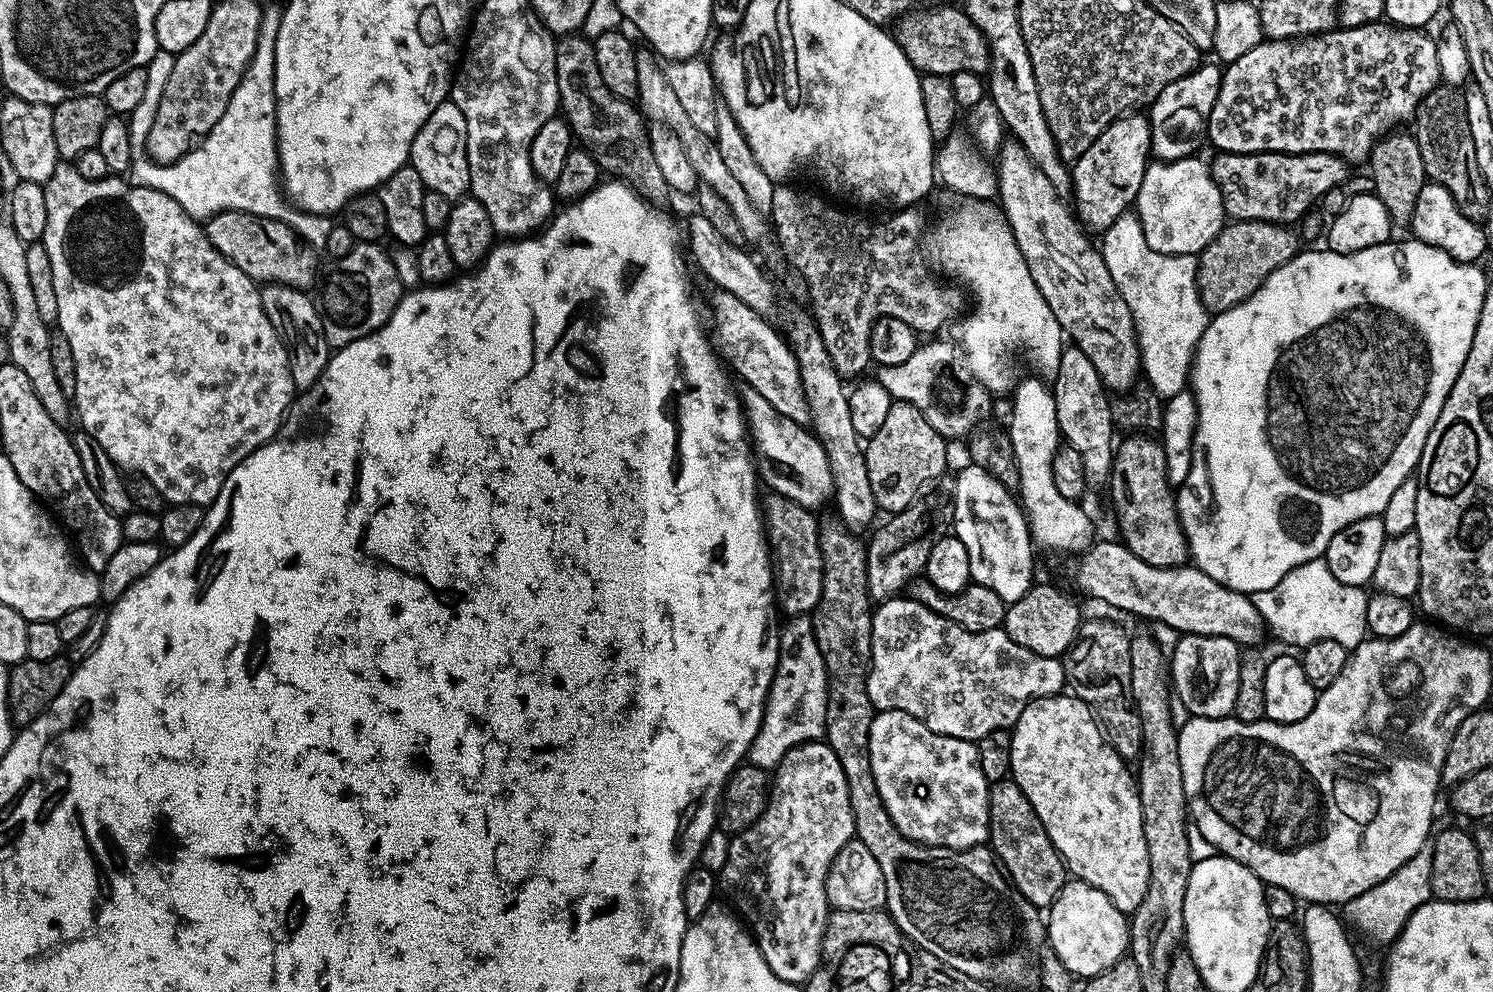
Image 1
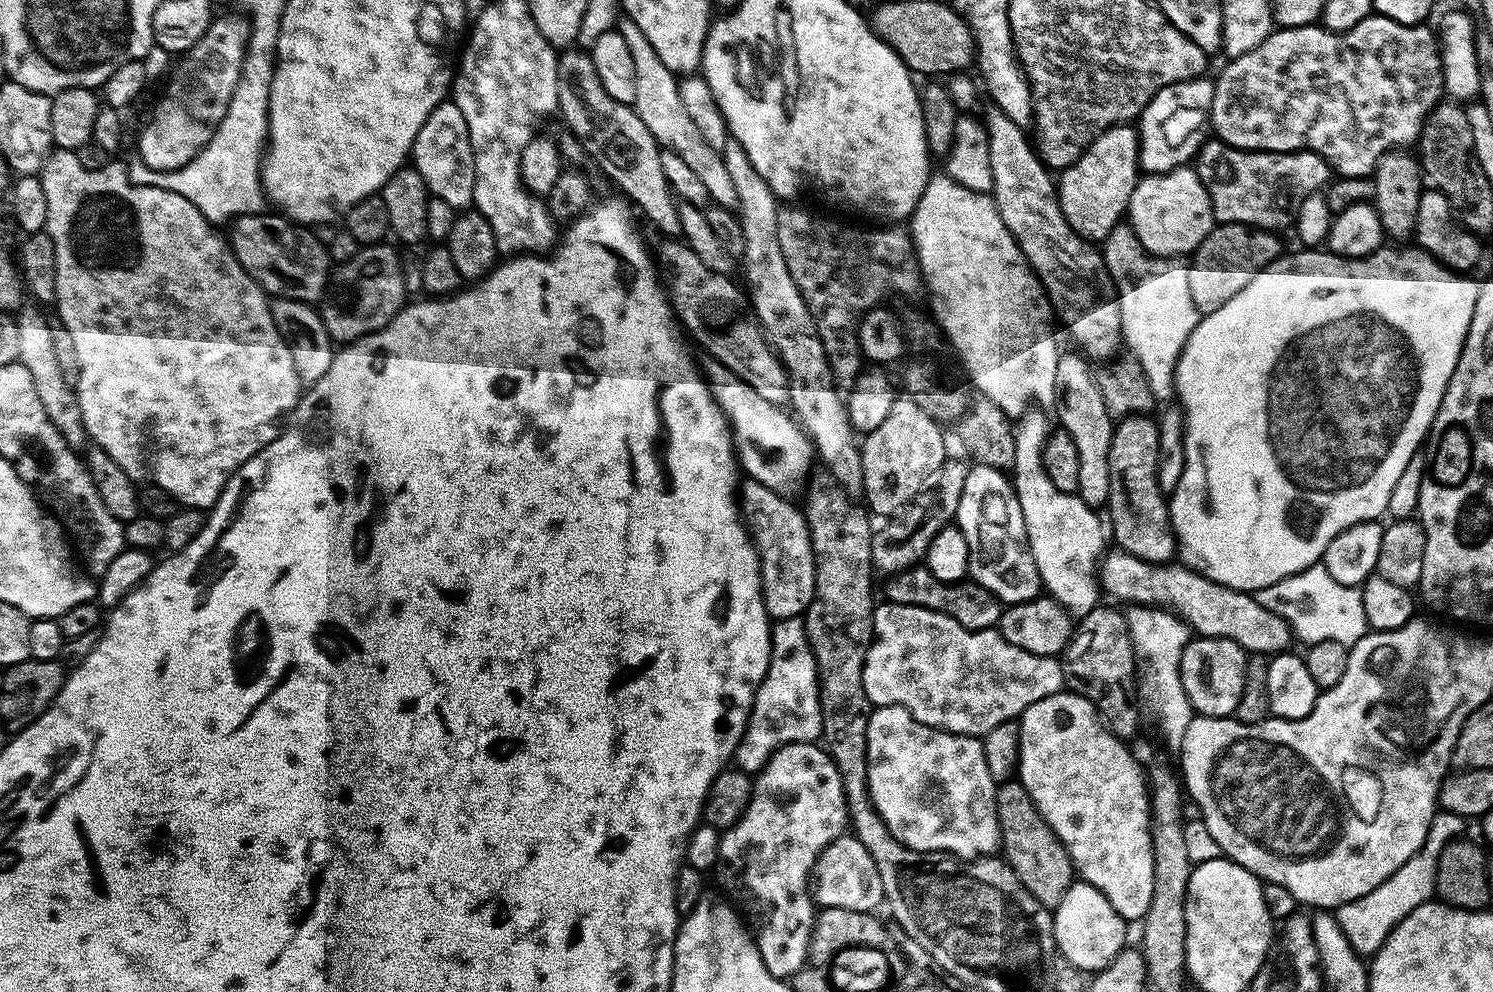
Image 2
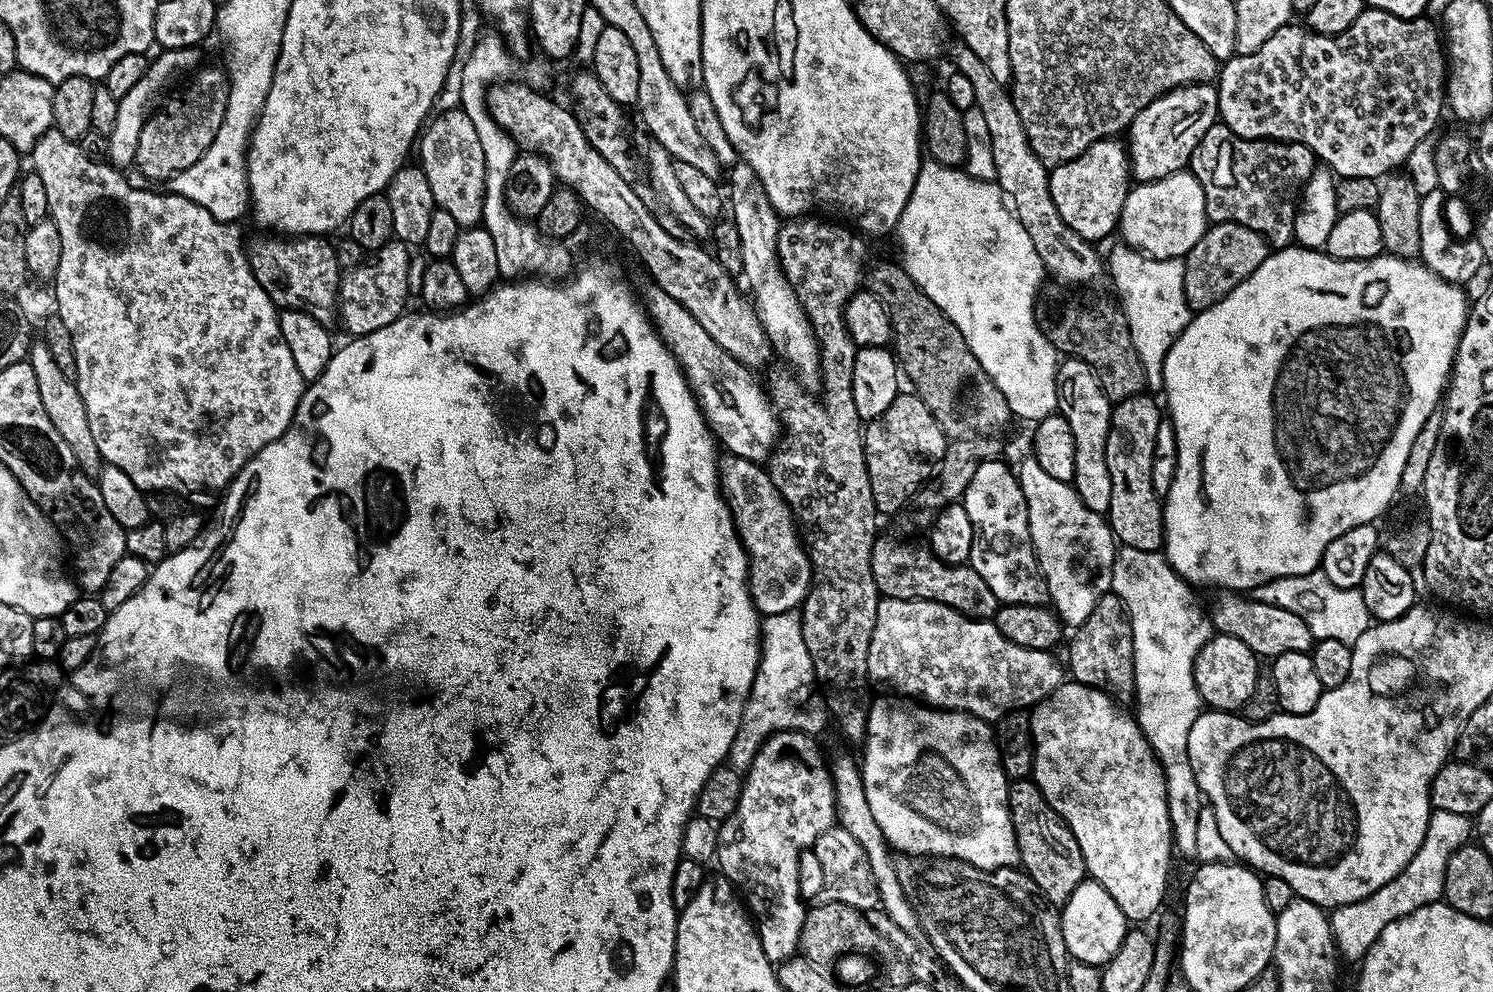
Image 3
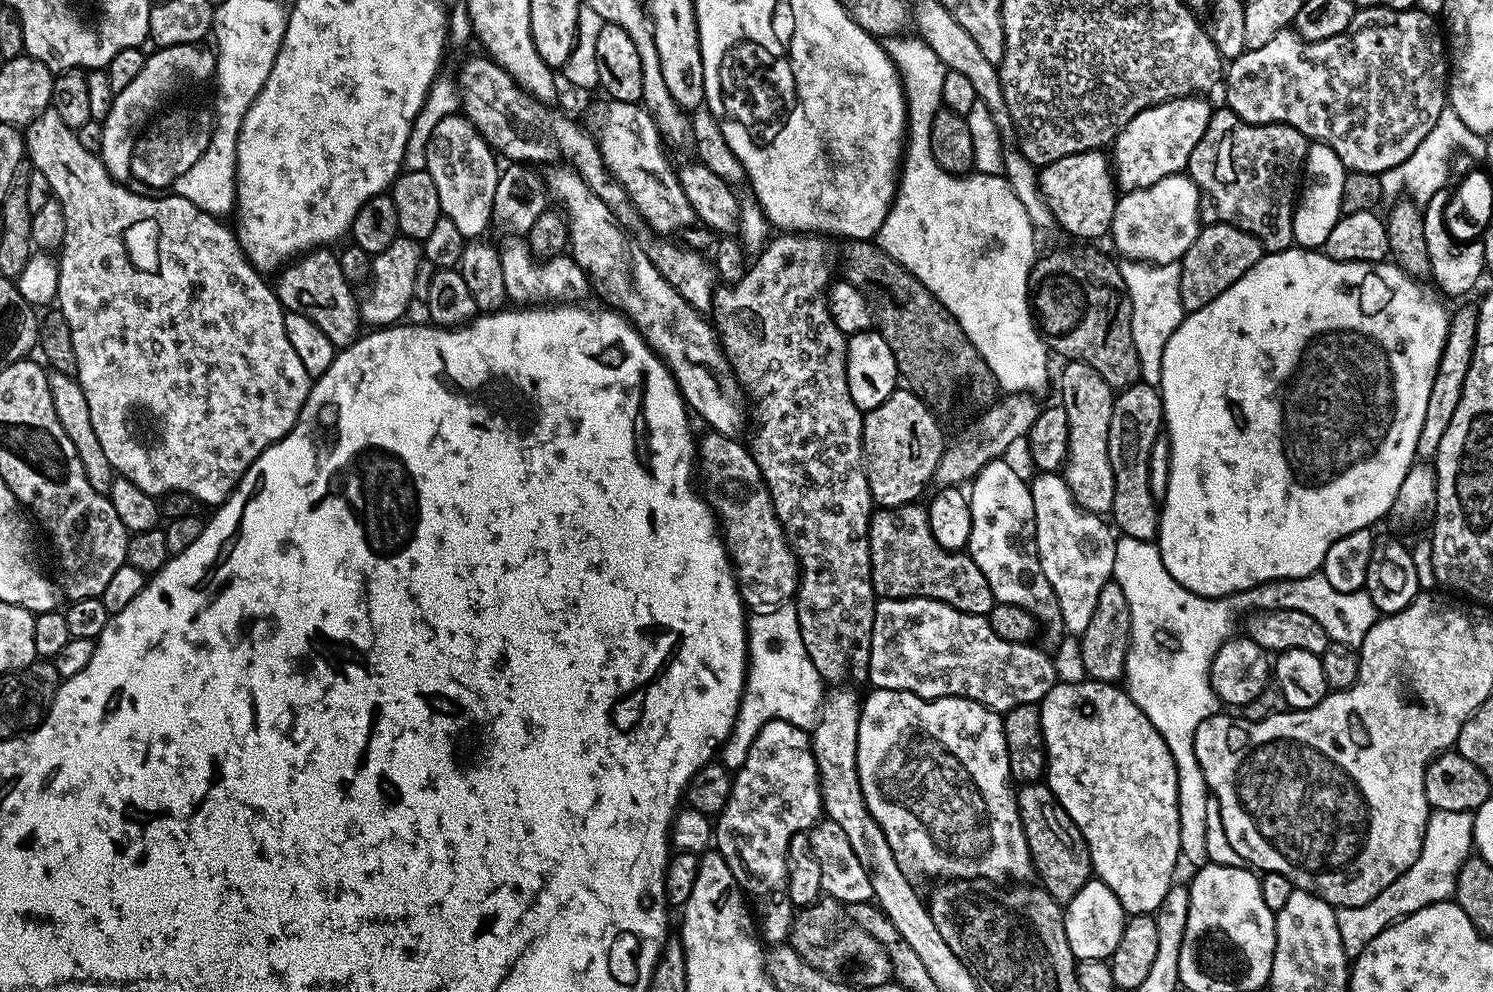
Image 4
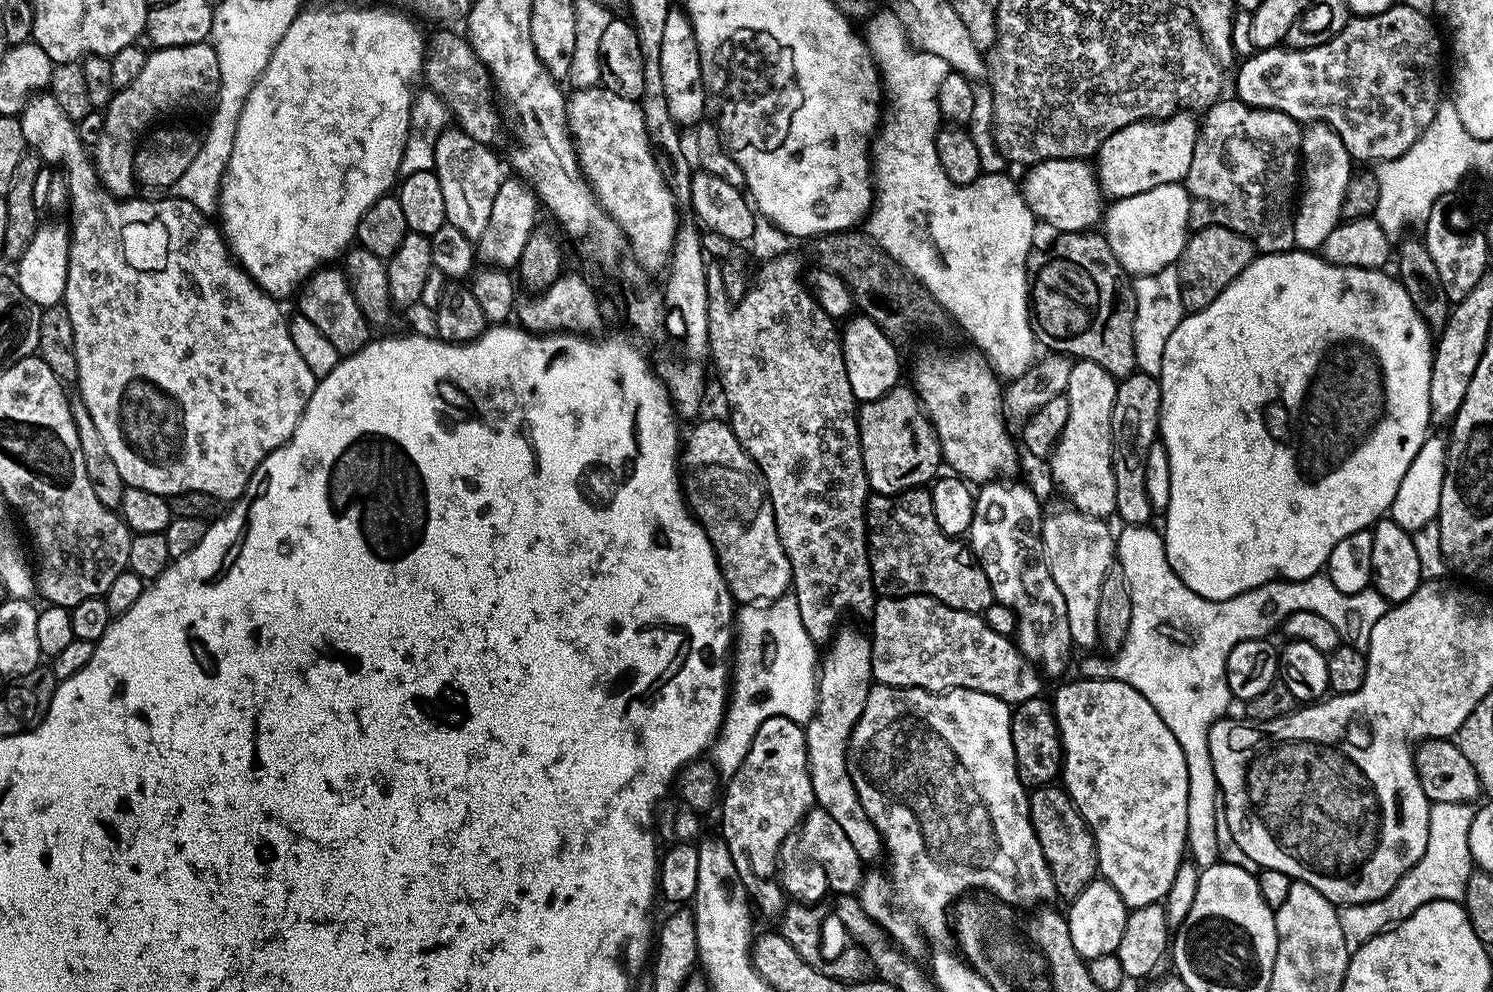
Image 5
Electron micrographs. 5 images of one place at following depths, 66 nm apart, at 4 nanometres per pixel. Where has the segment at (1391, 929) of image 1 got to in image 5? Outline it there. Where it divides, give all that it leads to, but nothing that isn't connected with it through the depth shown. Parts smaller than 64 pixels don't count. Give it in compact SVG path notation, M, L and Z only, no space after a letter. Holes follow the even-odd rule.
M1438 802L1429 807L1428 845L1420 861L1381 900L1372 900L1368 904L1345 904L1339 909L1342 938L1346 938L1346 946L1350 950L1359 948L1392 925L1401 924L1410 918L1410 914L1414 914L1414 910L1418 910L1418 906L1426 906L1426 902L1463 901L1468 877L1474 871L1468 835L1475 817L1476 808L1472 804Z

